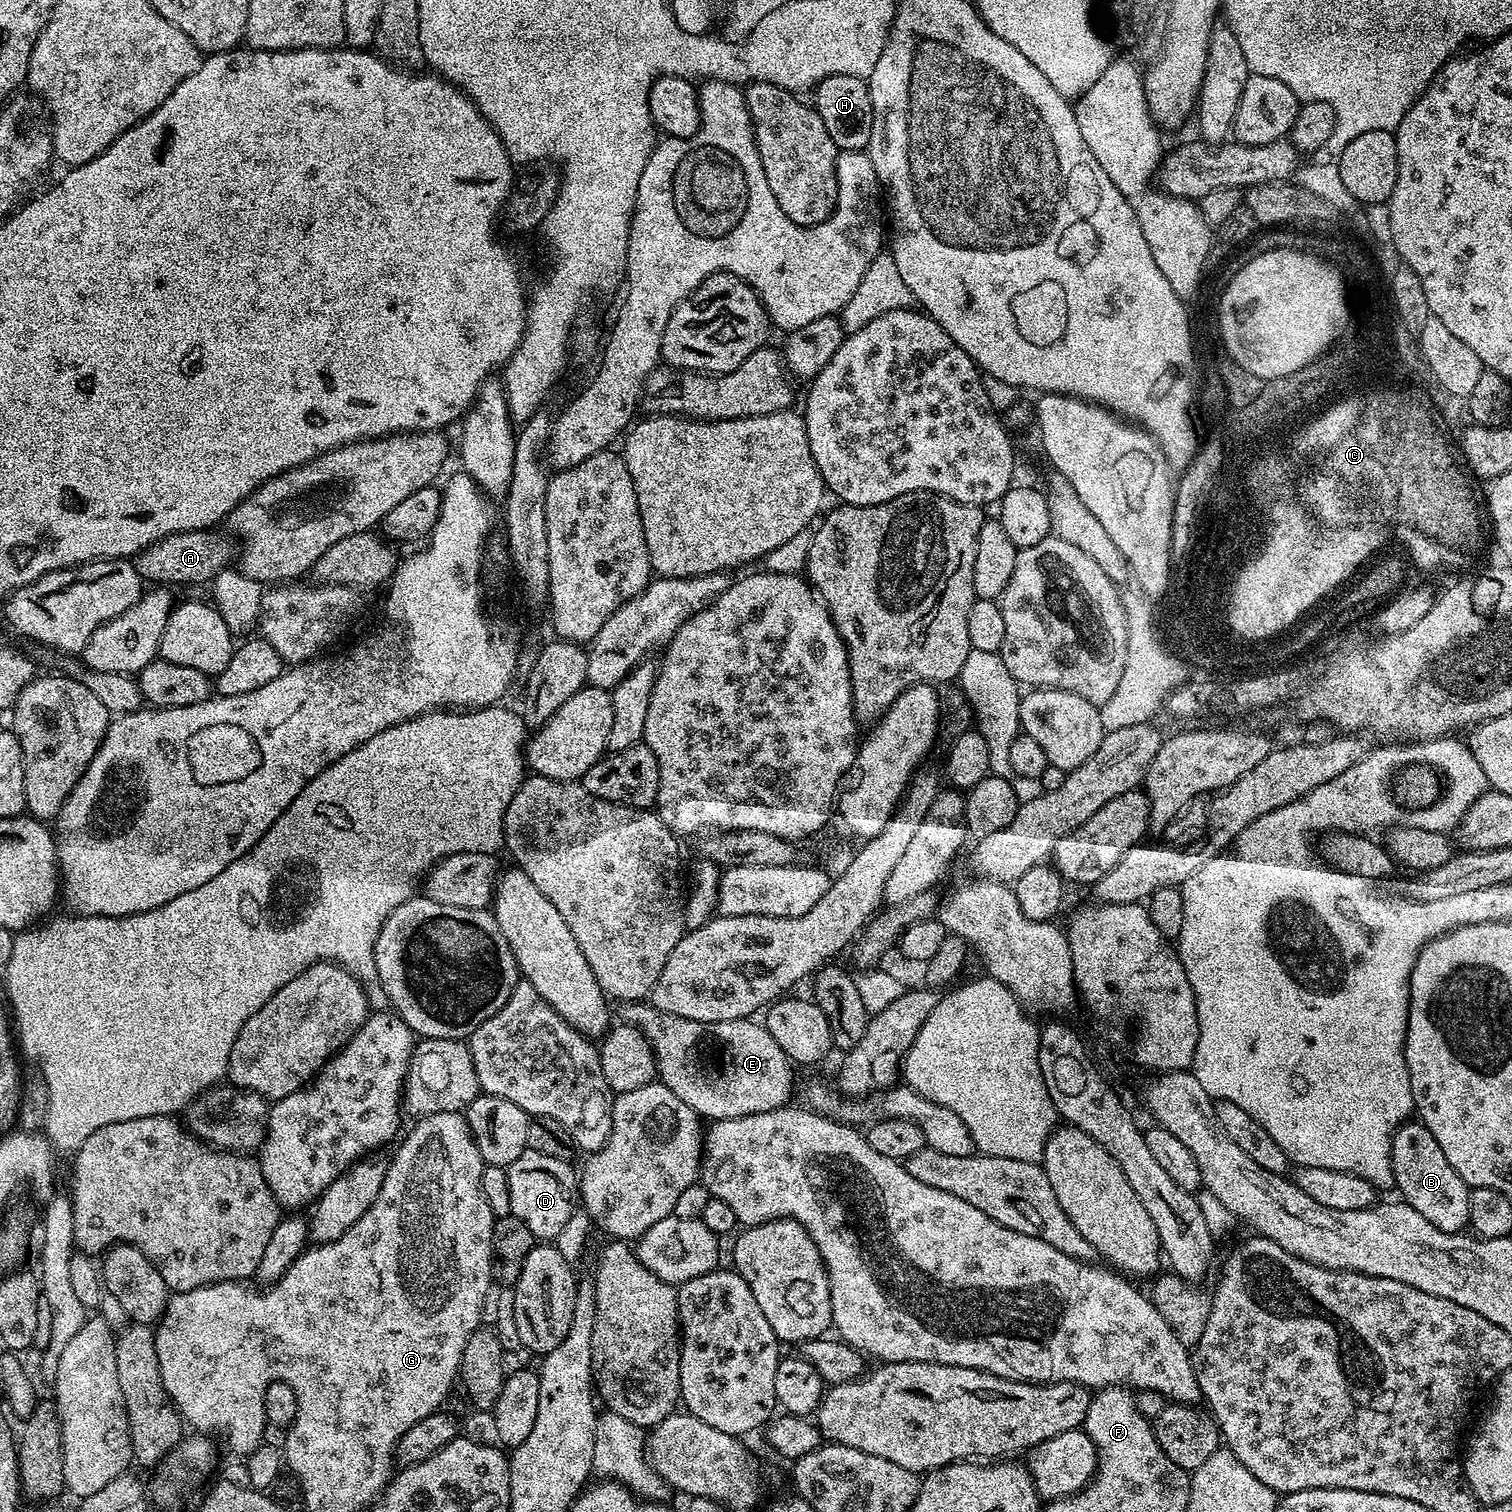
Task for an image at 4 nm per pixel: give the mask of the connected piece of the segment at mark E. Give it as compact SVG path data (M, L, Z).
M625 1001L619 1005L619 1019L636 1026L647 1038L655 1054L657 1077L674 1091L686 1106L703 1119L715 1122L768 1113L785 1107L794 1088L794 1066L785 1051L778 1046L765 1025L753 1019L731 1019L730 1022L700 1023L694 1019L667 1014L645 1001Z

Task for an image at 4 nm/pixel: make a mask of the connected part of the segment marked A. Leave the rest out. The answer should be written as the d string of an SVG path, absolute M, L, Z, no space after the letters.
M217 531L179 532L164 536L158 542L146 546L134 557L140 579L156 586L172 584L207 585L219 572L227 569L234 560L234 544L217 535Z

